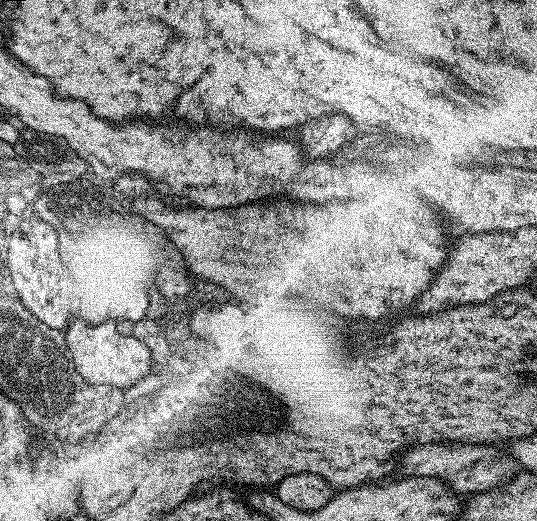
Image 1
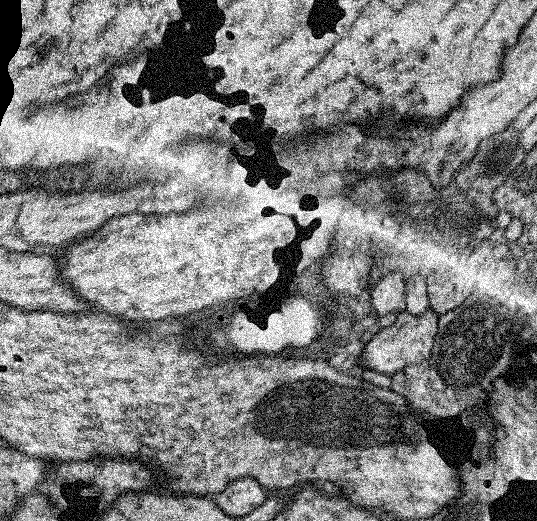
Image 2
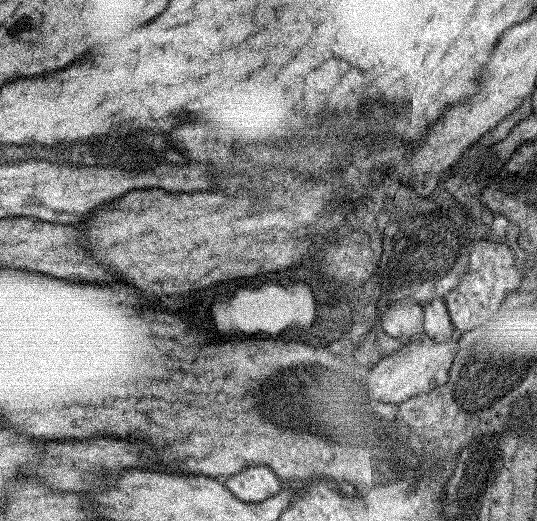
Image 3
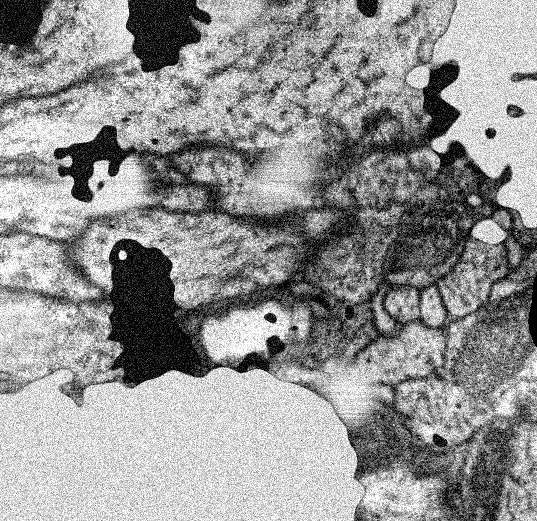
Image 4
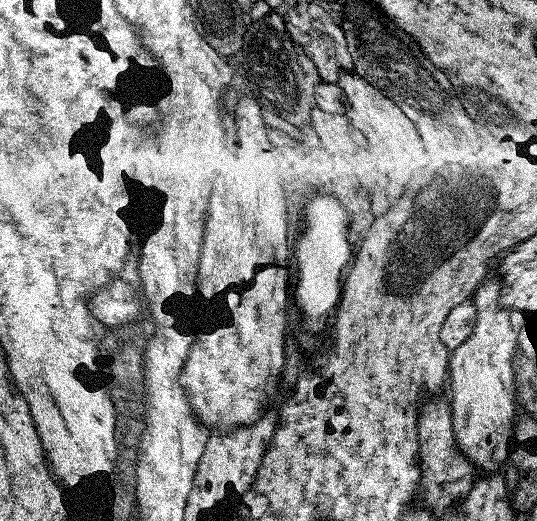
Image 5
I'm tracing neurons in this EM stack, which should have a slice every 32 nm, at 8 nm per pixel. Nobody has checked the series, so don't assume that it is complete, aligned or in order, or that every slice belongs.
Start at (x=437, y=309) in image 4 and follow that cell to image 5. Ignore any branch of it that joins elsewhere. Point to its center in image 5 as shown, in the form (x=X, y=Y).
(x=327, y=96)

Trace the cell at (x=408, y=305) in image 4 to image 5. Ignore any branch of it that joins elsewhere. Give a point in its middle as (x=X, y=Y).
(x=334, y=137)

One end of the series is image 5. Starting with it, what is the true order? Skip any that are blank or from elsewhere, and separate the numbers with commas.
5, 1, 2, 3, 4

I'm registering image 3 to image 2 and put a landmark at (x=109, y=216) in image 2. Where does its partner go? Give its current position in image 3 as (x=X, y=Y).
(x=128, y=189)

